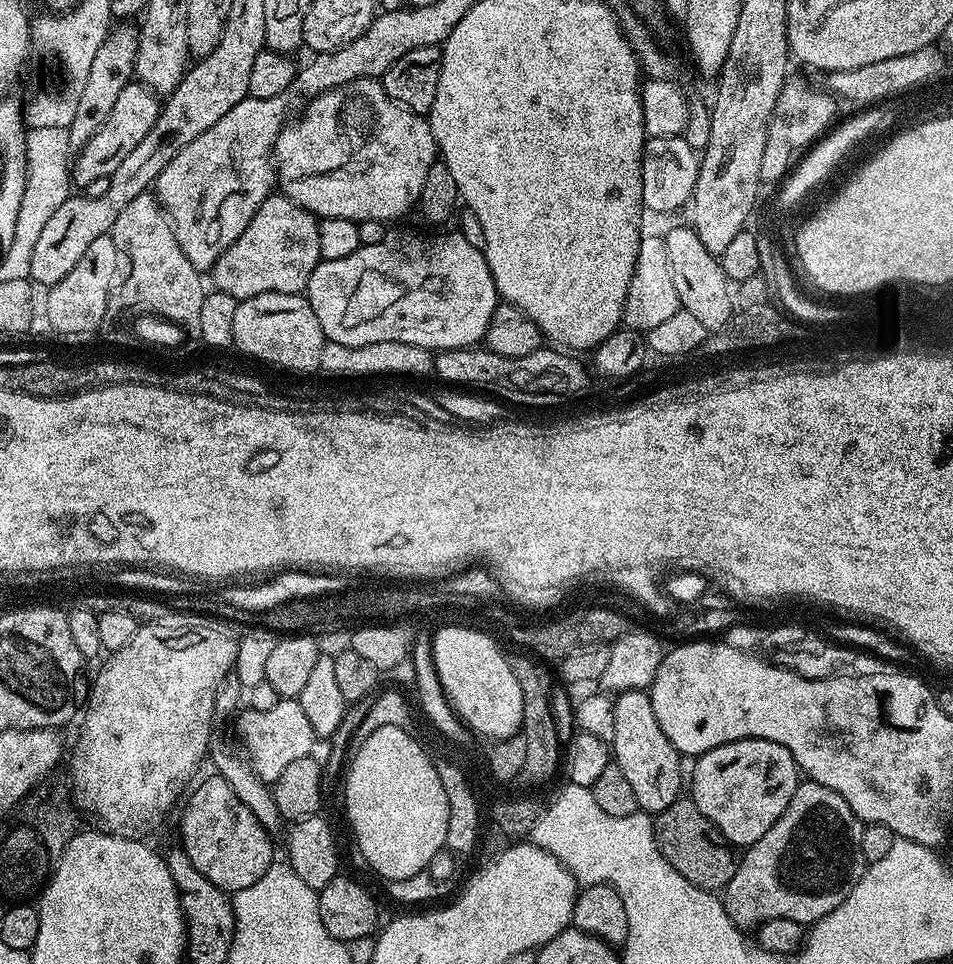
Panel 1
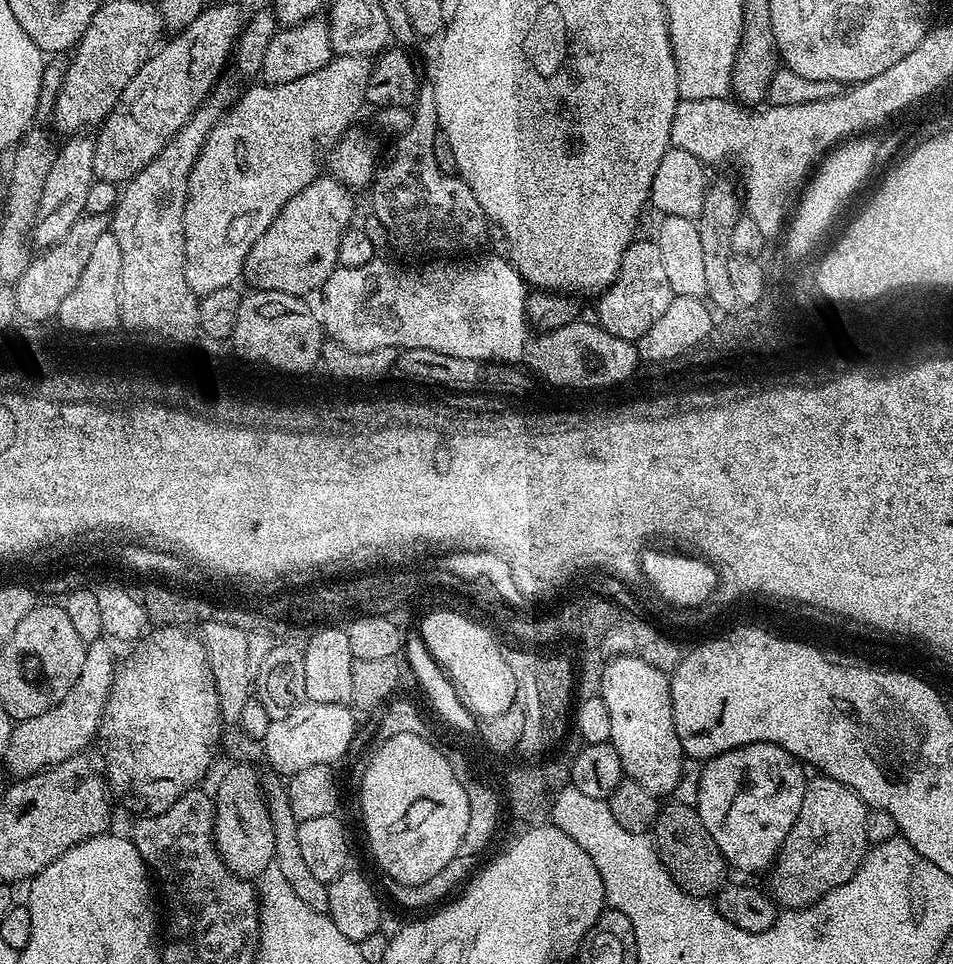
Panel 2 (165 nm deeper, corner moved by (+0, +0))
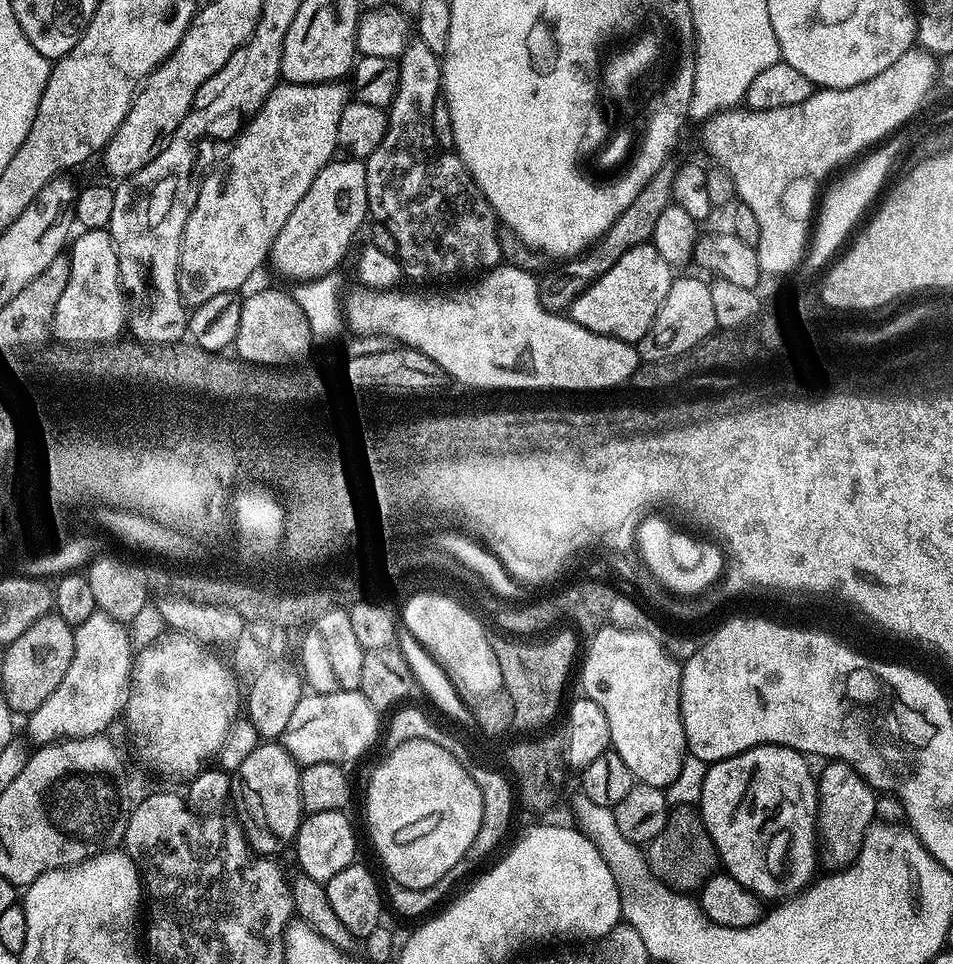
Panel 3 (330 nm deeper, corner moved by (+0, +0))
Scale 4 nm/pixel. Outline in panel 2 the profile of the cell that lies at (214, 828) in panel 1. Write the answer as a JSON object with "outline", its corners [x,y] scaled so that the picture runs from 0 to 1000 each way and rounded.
{"outline":[[[260,790],[242,795],[225,821],[222,869],[231,889],[247,909],[272,911],[290,891],[288,857],[275,821],[275,805]]]}

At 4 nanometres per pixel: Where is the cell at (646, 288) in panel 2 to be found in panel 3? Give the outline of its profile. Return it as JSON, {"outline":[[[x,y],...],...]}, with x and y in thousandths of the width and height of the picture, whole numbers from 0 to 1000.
{"outline":[[[682,251],[665,255],[657,259],[657,263],[653,263],[653,268],[648,268],[648,272],[644,272],[644,276],[632,284],[632,288],[627,288],[600,312],[598,330],[620,344],[643,349],[646,353],[669,355],[678,342],[682,342],[690,326],[690,317],[695,317],[695,309],[706,302],[705,282],[706,275],[697,271],[695,263],[690,263]]]}

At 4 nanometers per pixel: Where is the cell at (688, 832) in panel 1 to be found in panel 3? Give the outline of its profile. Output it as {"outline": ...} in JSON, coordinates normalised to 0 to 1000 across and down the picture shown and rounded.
{"outline":[[[706,837],[699,849],[699,857],[695,857],[695,865],[683,871],[678,878],[678,900],[687,912],[692,913],[707,925],[729,926],[738,921],[740,915],[752,904],[753,889],[751,879],[741,861],[739,851],[729,837]]]}

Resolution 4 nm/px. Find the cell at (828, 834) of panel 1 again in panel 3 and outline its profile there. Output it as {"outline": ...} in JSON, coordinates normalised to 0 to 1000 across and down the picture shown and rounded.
{"outline":[[[869,788],[865,798],[858,801],[860,840],[858,843],[858,867],[873,883],[878,897],[886,898],[897,892],[907,876],[907,866],[919,851],[919,818],[913,816],[886,788]]]}

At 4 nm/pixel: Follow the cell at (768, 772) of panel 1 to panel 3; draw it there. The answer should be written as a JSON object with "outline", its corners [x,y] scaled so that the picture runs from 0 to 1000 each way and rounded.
{"outline":[[[796,772],[743,794],[732,841],[749,873],[754,895],[759,904],[779,915],[783,923],[802,936],[822,936],[845,924],[857,908],[860,823],[857,802],[854,797],[852,801],[848,791],[849,785],[832,776],[820,772]]]}

